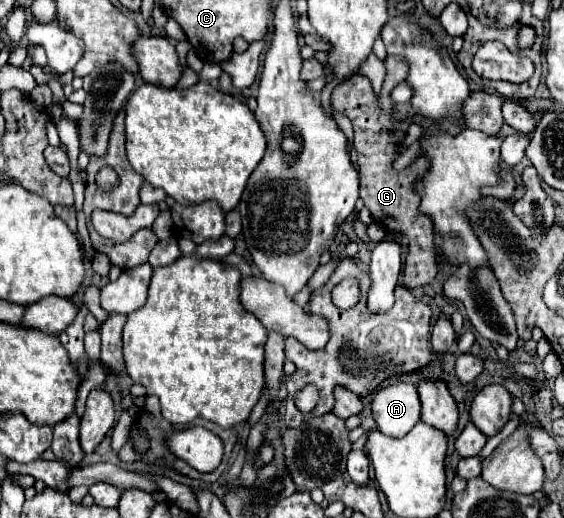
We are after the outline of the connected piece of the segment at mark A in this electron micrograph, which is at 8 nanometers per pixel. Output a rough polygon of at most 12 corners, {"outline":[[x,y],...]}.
{"outline":[[413,383],[379,389],[371,405],[379,431],[407,435],[421,417]]}

